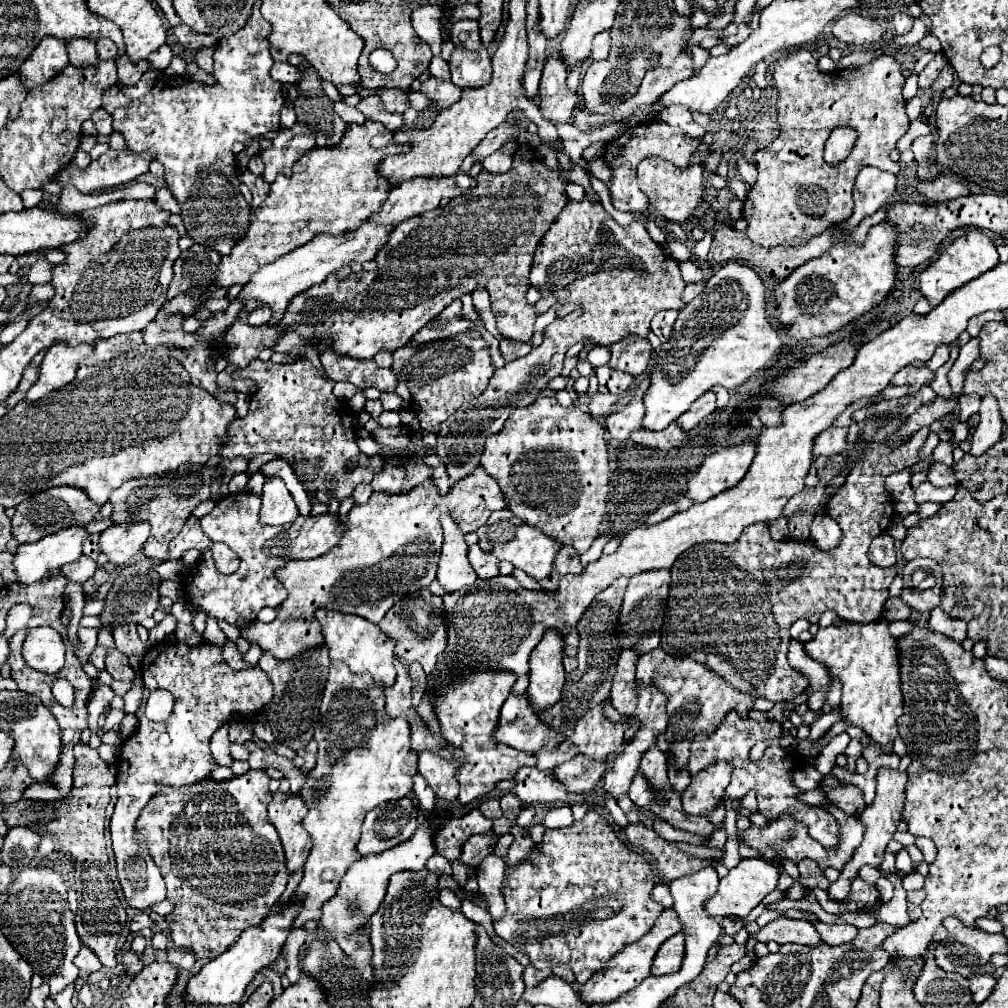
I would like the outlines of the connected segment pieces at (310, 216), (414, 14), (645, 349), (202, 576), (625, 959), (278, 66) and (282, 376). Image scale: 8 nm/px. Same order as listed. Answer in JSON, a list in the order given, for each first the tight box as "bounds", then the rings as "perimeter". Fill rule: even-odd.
[{"bounds":[217,122,409,288],"perimeter":[[[367,122],[363,126],[351,124],[341,144],[309,150],[293,166],[293,176],[277,176],[265,202],[253,210],[253,224],[241,238],[241,244],[237,244],[229,256],[221,258],[217,284],[223,288],[247,284],[251,274],[261,266],[307,244],[315,236],[341,236],[361,226],[367,216],[381,208],[391,190],[391,184],[377,174],[379,160],[407,150],[409,146],[397,146],[393,142],[393,132],[379,122]]]},{"bounds":[411,4,443,56],"perimeter":[[[419,4],[411,10],[411,24],[415,28],[415,32],[431,46],[433,56],[441,54],[441,18],[443,12],[437,6],[431,4]]]},{"bounds":[607,334,653,378],"perimeter":[[[629,334],[619,342],[613,342],[607,346],[611,352],[609,368],[623,370],[635,378],[643,376],[649,368],[649,362],[653,358],[653,346],[647,338],[641,338],[637,334]]]},{"bounds":[183,492,341,628],"perimeter":[[[249,492],[227,494],[223,500],[217,502],[215,508],[217,510],[199,520],[201,528],[209,538],[215,538],[215,542],[225,542],[239,556],[241,564],[237,572],[225,576],[215,568],[211,550],[203,550],[201,560],[183,578],[183,590],[185,600],[191,606],[207,612],[213,618],[221,618],[237,628],[241,628],[247,622],[253,622],[261,608],[265,606],[277,608],[285,600],[287,592],[275,580],[273,576],[275,568],[289,560],[317,558],[329,552],[339,542],[341,536],[341,522],[331,514],[297,518],[293,524],[285,526],[261,526],[257,522],[261,498]]]},{"bounds":[579,908,681,1004],"perimeter":[[[667,908],[661,912],[661,916],[657,918],[655,926],[641,938],[637,940],[637,944],[629,944],[625,946],[609,964],[605,970],[593,974],[591,980],[587,980],[581,988],[579,988],[579,998],[585,1004],[611,1004],[617,1000],[617,996],[621,996],[621,992],[629,992],[631,988],[635,988],[637,984],[641,984],[643,978],[647,978],[651,974],[651,962],[653,956],[659,948],[659,944],[663,944],[667,938],[671,938],[673,934],[677,934],[681,930],[681,924],[677,920],[677,914],[673,912],[673,908]]]},{"bounds":[271,62,316,84],"perimeter":[[[275,62],[275,64],[273,64],[273,68],[271,68],[271,76],[273,76],[275,80],[283,82],[283,84],[287,84],[287,82],[291,82],[291,84],[293,84],[293,82],[297,82],[297,80],[315,72],[316,70],[310,63],[308,63],[308,67],[303,73],[299,72],[295,66],[291,66],[289,62]]]},{"bounds":[221,360,385,502],"perimeter":[[[253,360],[247,368],[233,372],[233,380],[253,380],[257,390],[251,394],[249,412],[237,418],[227,430],[229,442],[221,448],[223,458],[255,458],[263,452],[273,452],[287,460],[299,480],[311,488],[309,502],[331,500],[331,492],[325,488],[329,480],[335,480],[335,498],[343,500],[351,496],[357,484],[369,484],[377,472],[383,470],[385,456],[367,456],[359,452],[355,442],[355,418],[347,402],[333,396],[333,382],[323,380],[309,360],[295,364],[275,364],[271,360]],[[353,462],[353,470],[347,464]]]}]

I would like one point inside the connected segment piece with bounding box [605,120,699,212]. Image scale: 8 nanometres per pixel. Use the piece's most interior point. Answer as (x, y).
(655, 138)

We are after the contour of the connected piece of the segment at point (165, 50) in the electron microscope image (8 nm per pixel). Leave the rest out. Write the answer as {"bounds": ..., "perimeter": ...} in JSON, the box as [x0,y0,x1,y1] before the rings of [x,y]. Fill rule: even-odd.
{"bounds":[149,44,173,70],"perimeter":[[[163,44],[157,52],[153,52],[153,54],[149,56],[149,68],[165,70],[165,68],[169,66],[169,62],[171,62],[171,56],[173,56],[173,52],[171,52],[169,44]]]}

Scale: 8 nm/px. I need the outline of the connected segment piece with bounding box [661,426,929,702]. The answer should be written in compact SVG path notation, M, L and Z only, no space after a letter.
M923 426L899 448L891 450L889 446L877 446L855 464L845 478L845 484L827 502L827 514L833 516L833 520L837 520L837 524L843 528L841 546L827 554L815 548L811 542L805 546L805 542L773 540L767 524L751 524L733 544L707 542L683 552L671 568L671 588L665 624L661 630L661 648L671 656L687 656L699 664L705 664L705 668L717 672L727 684L743 694L749 694L753 700L767 698L771 702L783 702L803 694L809 684L807 678L787 664L787 648L791 642L789 628L801 618L818 623L825 610L835 610L841 618L861 624L881 618L883 604L889 598L889 584L897 576L895 568L877 568L867 558L871 540L887 530L893 512L893 502L883 484L885 476L891 472L909 468L917 462L917 452L927 434L929 428Z

